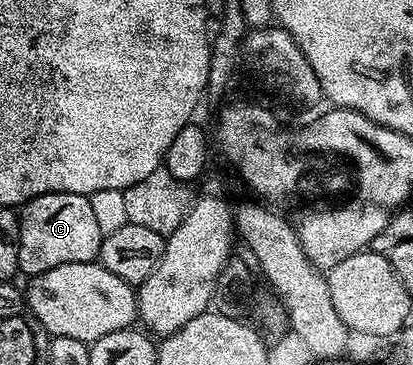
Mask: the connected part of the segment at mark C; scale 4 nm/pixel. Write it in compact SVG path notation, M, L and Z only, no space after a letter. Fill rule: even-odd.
M48 193L32 197L20 210L19 263L22 274L36 275L51 271L63 263L87 263L101 256L101 232L83 193Z

